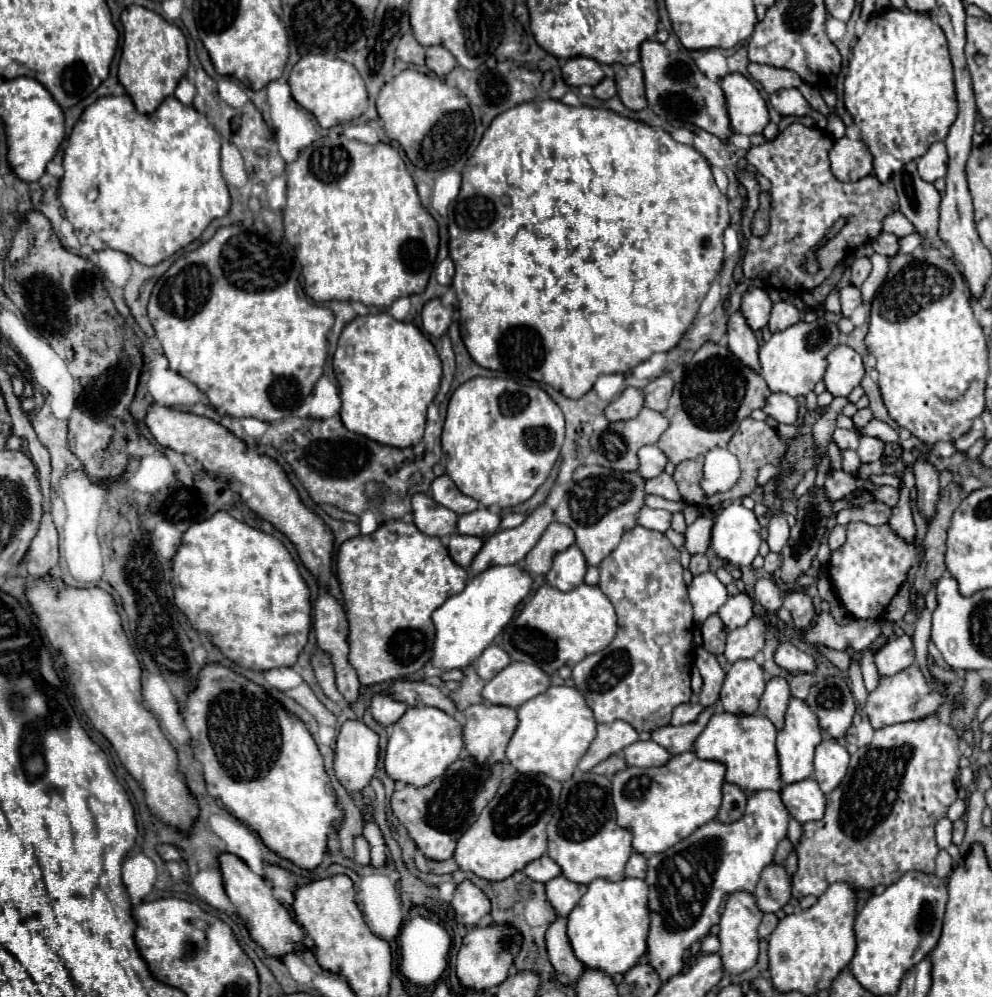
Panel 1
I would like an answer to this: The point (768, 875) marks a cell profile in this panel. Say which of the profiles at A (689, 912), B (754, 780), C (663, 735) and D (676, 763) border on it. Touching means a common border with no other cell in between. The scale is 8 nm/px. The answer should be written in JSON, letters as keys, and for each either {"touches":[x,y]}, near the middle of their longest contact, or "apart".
{"A":{"touches":[760,876]},"B":"apart","C":"apart","D":"apart"}

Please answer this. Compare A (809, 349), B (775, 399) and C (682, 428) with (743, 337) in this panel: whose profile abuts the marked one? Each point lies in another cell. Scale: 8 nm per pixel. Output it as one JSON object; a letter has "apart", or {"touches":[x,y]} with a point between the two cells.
{"A":{"touches":[758,358]},"B":"apart","C":{"touches":[739,362]}}

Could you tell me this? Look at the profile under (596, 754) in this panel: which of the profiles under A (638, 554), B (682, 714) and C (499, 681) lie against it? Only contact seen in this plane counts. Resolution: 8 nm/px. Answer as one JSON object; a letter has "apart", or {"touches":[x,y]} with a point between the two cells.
{"A":{"touches":[621,720]},"B":"apart","C":"apart"}

